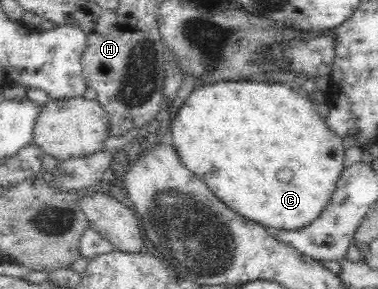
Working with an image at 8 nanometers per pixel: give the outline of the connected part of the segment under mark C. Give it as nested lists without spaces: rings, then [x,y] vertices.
[[[279,77],[263,82],[221,81],[193,89],[172,119],[170,129],[183,165],[203,179],[227,207],[273,232],[293,231],[317,219],[344,170],[345,144],[340,135],[331,131],[318,109],[306,92],[282,83]]]

